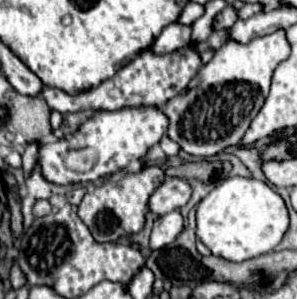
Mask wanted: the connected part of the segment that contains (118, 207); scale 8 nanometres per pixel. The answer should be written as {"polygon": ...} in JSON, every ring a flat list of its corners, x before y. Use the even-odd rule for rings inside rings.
{"polygon":[[148,166,134,174,124,174,120,180,106,180,102,186,86,192,82,204,78,206,78,216,90,228,96,242,120,242,144,228,148,198,164,182,164,172,158,166]]}

